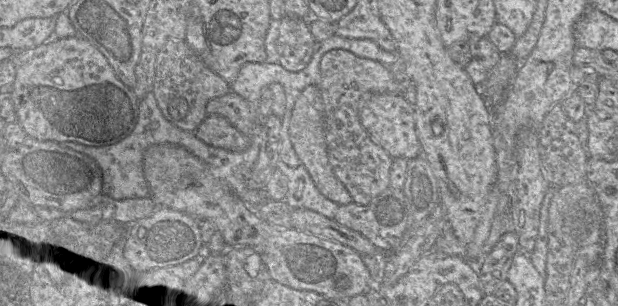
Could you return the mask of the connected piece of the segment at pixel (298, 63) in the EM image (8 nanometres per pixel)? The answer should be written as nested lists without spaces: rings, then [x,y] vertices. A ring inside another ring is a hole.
[[[284,17],[279,23],[279,35],[276,40],[278,64],[291,72],[301,71],[307,67],[322,44],[316,42],[303,19]]]

